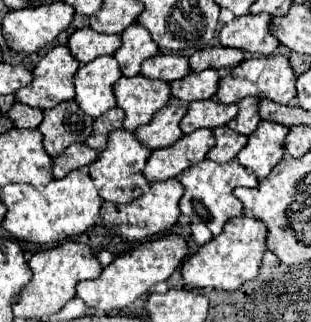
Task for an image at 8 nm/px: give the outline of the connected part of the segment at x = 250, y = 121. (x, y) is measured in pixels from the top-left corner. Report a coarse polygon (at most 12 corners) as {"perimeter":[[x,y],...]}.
{"perimeter":[[255,98],[239,100],[229,128],[249,136],[257,124]]}

